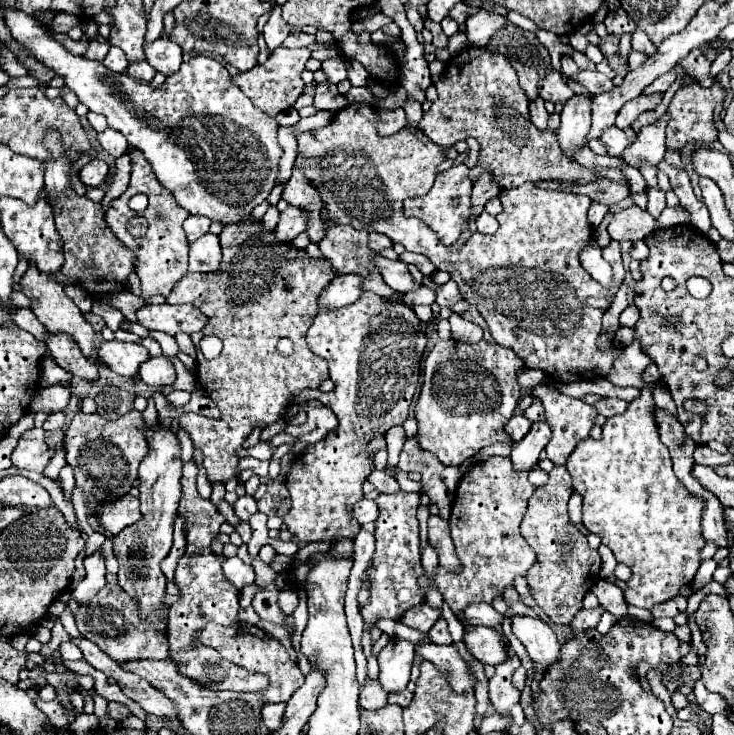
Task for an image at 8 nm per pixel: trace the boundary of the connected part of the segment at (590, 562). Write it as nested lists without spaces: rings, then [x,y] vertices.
[[[555,466],[549,472],[547,486],[537,488],[529,498],[527,514],[521,522],[521,536],[537,554],[535,564],[525,574],[525,580],[537,606],[553,624],[571,622],[575,612],[583,608],[583,596],[597,584],[601,568],[599,552],[587,544],[587,538],[571,524],[567,516],[567,502],[571,494],[571,476],[567,474],[567,468]]]

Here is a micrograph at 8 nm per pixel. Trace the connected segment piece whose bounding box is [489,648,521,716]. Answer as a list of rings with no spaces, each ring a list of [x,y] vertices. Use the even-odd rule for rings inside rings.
[[[507,648],[507,660],[495,666],[495,674],[489,680],[491,704],[503,716],[509,714],[511,706],[519,704],[519,690],[515,690],[511,684],[511,676],[519,666],[521,666],[521,662],[519,662],[517,654],[511,648]]]

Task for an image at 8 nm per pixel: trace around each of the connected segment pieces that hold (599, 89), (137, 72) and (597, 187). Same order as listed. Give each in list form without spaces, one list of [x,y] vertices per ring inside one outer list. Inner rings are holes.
[[[579,70],[577,74],[567,76],[567,78],[573,80],[573,82],[579,82],[581,86],[585,86],[589,90],[589,94],[593,94],[593,96],[603,94],[603,92],[607,92],[607,90],[613,88],[613,82],[605,74],[601,74],[597,70],[595,72],[591,72],[591,70]]]
[[[145,60],[145,62],[135,62],[135,64],[131,64],[131,66],[129,66],[129,70],[127,70],[127,74],[129,74],[131,78],[151,82],[151,80],[153,80],[153,76],[155,76],[157,72],[155,72],[155,70],[151,70],[151,66],[149,66],[149,64],[147,64],[147,60]]]
[[[599,178],[599,180],[593,180],[585,186],[579,186],[579,184],[563,184],[561,182],[561,190],[563,192],[575,192],[575,194],[585,194],[589,196],[591,200],[595,202],[601,202],[605,206],[613,206],[613,204],[619,204],[623,198],[629,196],[629,188],[627,186],[621,186],[609,178]]]

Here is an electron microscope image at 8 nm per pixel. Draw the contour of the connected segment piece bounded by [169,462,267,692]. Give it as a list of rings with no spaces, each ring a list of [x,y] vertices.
[[[195,462],[183,464],[181,488],[183,498],[179,504],[179,516],[185,520],[185,536],[187,536],[187,550],[181,556],[175,572],[175,584],[181,588],[179,600],[169,608],[169,656],[173,664],[179,668],[179,674],[203,684],[209,690],[235,690],[235,692],[255,692],[267,686],[267,680],[261,674],[247,674],[241,666],[227,662],[215,648],[195,644],[194,635],[204,628],[205,624],[213,621],[224,627],[238,622],[239,590],[225,578],[223,574],[223,560],[225,556],[213,554],[209,544],[219,534],[219,526],[225,522],[225,516],[217,512],[211,500],[199,496],[195,488],[197,466]]]

